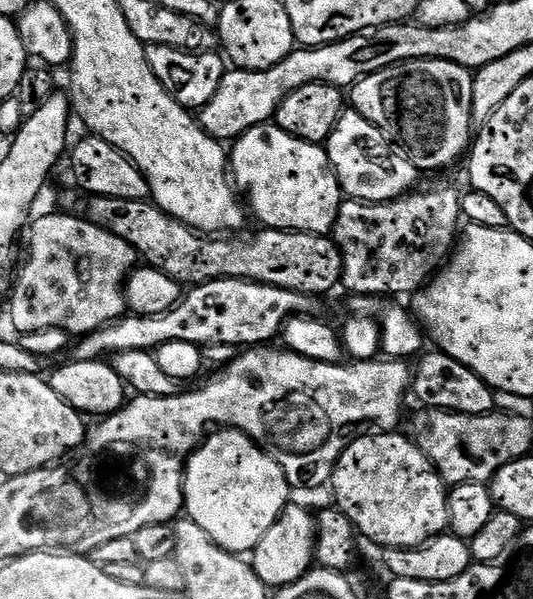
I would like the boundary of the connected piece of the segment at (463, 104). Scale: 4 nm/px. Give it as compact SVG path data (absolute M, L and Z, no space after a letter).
M409 59L359 79L349 88L348 103L401 148L419 172L426 173L450 167L469 152L476 127L472 117L473 84L471 68L443 59Z

